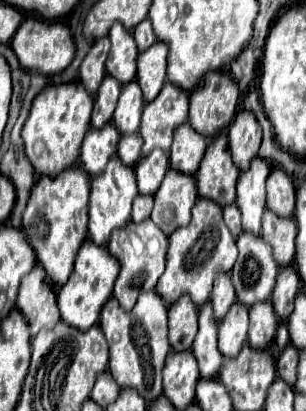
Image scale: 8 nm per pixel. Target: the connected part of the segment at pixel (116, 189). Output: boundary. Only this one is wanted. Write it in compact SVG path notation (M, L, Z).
M112 157L110 165L106 165L106 169L98 177L90 179L90 211L88 211L90 223L88 223L88 233L90 233L90 239L96 245L106 245L106 241L110 239L110 233L130 221L130 207L132 207L132 199L136 195L138 195L138 189L136 189L134 167L122 165L122 161L118 161L118 157Z

